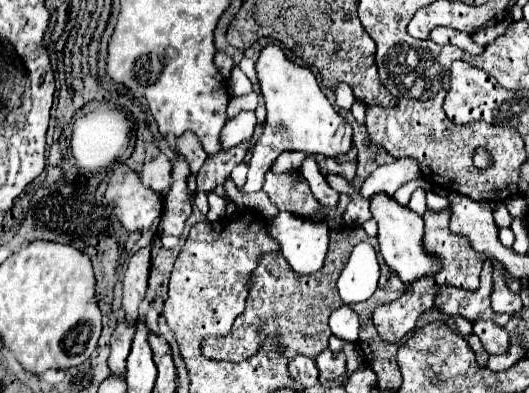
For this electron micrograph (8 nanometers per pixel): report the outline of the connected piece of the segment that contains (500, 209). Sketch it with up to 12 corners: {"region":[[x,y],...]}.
{"region":[[497,202],[493,213],[498,227],[510,227],[510,216],[504,202]]}

